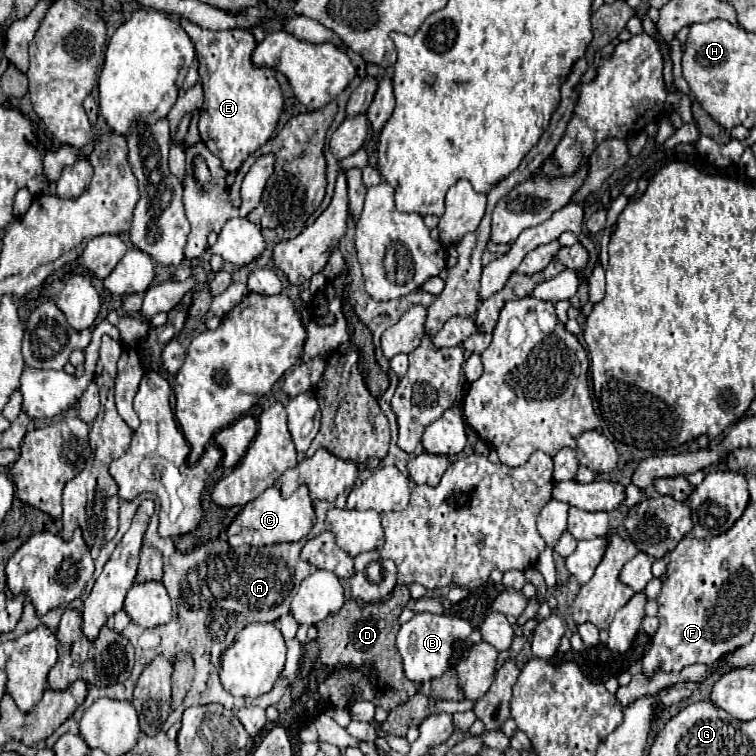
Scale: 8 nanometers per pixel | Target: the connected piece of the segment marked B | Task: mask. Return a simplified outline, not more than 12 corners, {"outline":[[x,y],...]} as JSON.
{"outline":[[417,613],[397,633],[405,677],[419,685],[451,667],[473,627]]}

